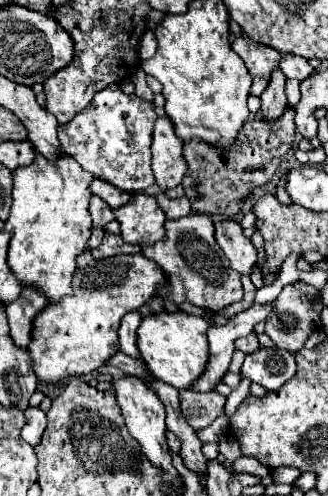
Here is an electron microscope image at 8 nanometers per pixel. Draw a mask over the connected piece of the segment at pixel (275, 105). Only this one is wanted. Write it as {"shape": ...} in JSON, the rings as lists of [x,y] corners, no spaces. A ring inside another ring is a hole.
{"shape":[[[276,69],[272,73],[270,85],[260,95],[260,101],[262,101],[260,113],[262,113],[262,119],[264,121],[276,121],[286,111],[288,101],[286,101],[286,95],[284,95],[284,81],[286,81],[284,73],[280,69]]]}

